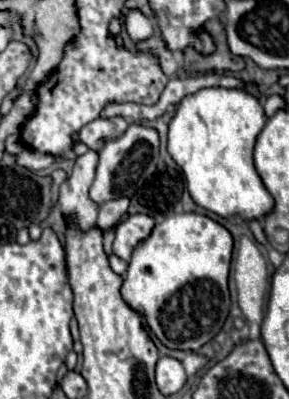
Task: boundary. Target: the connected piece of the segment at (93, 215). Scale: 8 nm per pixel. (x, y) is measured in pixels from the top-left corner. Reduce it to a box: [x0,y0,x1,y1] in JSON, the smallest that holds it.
[59,149,99,231]

